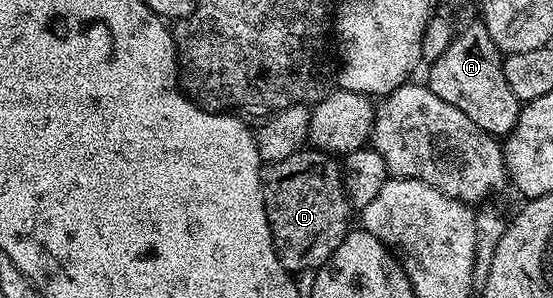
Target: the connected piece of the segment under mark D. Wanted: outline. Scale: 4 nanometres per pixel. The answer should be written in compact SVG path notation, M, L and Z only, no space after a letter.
M304 147L287 159L281 159L273 164L266 164L263 169L261 183L267 219L273 236L273 246L279 255L279 263L296 275L303 269L318 270L326 265L335 255L339 243L351 232L349 213L351 206L345 190L345 174L340 160L332 153L324 153L321 149Z

